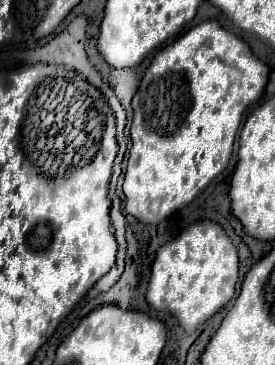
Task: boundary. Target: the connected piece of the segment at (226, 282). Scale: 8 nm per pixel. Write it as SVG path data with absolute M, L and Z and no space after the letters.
M202 220L188 226L180 236L158 248L146 300L154 310L172 314L186 332L196 330L210 316L214 316L234 296L238 280L238 254L232 240L220 224Z

